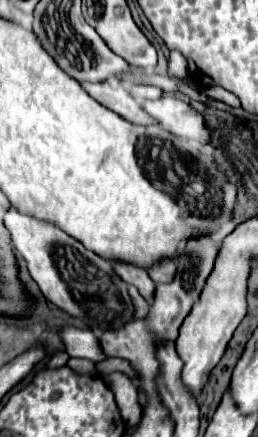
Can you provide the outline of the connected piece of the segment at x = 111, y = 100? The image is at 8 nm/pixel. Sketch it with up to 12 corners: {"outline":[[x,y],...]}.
{"outline":[[120,82],[84,84],[100,104],[132,124],[154,124]]}

